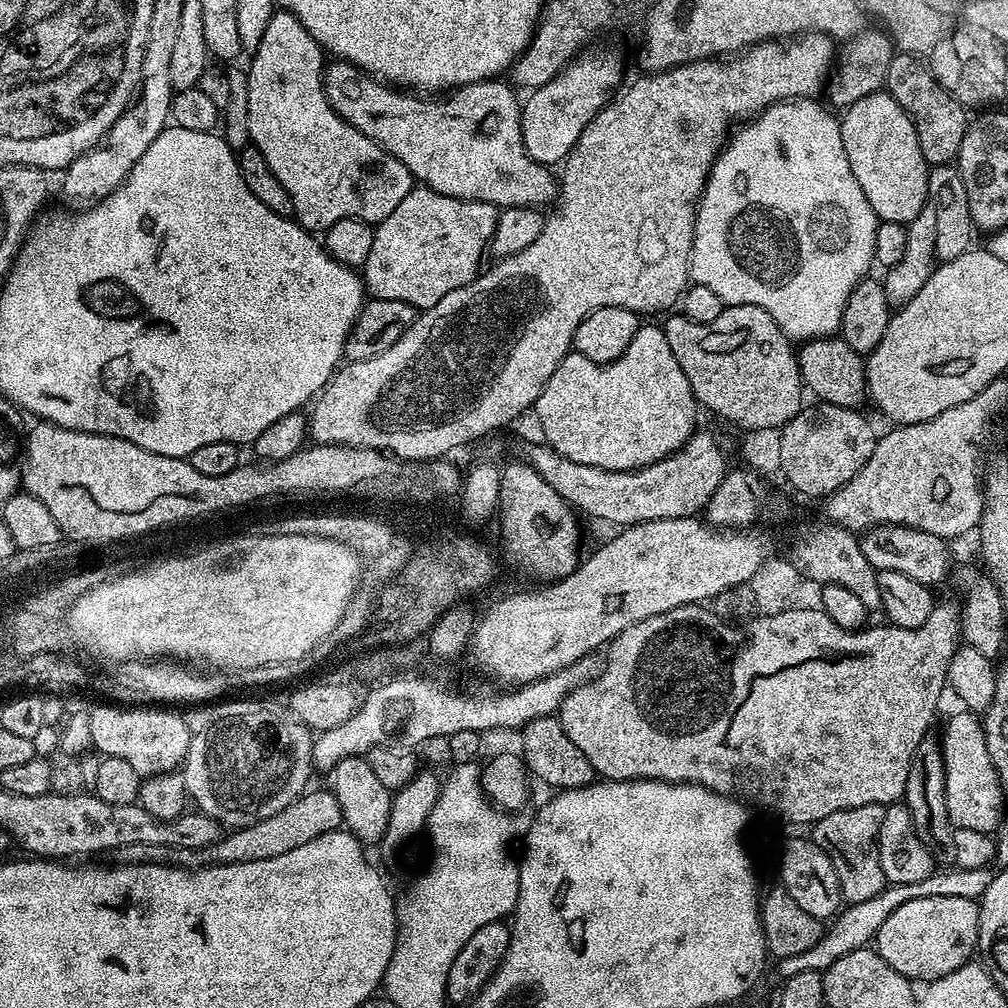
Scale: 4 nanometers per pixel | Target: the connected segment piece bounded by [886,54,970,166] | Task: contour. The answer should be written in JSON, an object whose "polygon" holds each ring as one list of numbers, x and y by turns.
{"polygon":[[896,54,890,62,886,91,906,110,910,122,914,122,924,161,930,166,952,164,962,146,962,134,966,134,970,116,965,106,935,80,924,60,914,55]]}

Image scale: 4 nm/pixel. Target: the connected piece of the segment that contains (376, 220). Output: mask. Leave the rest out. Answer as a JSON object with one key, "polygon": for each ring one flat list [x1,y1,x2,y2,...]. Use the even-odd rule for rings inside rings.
{"polygon":[[283,10,273,11,270,26,258,42,256,51,251,53,252,65,246,68,249,82,249,138,251,147,266,158,274,178,286,186,290,194,292,211,296,223,313,234,327,232,334,222,342,218,364,220,377,225,398,207,414,187,410,170,394,154,390,154,378,142,366,138,362,130,354,130,330,106,324,93,324,70,326,53,318,41,294,18,294,14]]}

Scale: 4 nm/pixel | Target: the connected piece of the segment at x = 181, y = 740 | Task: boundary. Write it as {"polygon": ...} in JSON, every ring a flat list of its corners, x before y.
{"polygon":[[104,702,101,705,101,708,91,709,90,720,92,746,95,751,100,751,101,757,126,758,126,762,130,762,130,766,138,770,141,778,157,776,163,772,175,772,183,765,194,732,193,729,188,729,187,722,176,713,179,711,161,710,156,706,117,706,111,702]]}

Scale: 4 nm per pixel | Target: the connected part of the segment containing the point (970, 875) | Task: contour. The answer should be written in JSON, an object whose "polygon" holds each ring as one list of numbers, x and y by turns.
{"polygon":[[949,867,949,872,933,871,931,876,922,878,922,882,910,882,904,884,887,885,883,891,870,898,869,901,847,905,837,913,837,916,825,929,825,934,810,950,802,950,802,954,794,954,790,958,779,958,775,961,776,972,781,981,794,978,794,974,803,972,823,973,831,966,836,958,842,957,859,948,867,947,876,937,882,923,894,912,898,906,915,898,970,898,979,901,984,895,986,886,990,886,994,875,991,867,978,870,966,870,965,868]]}

